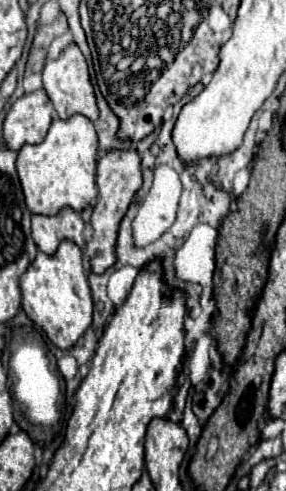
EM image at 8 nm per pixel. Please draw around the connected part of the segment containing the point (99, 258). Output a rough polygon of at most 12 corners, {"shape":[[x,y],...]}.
{"shape":[[137,151],[97,163],[99,199],[85,255],[95,275],[115,265],[119,223],[141,187]]}

